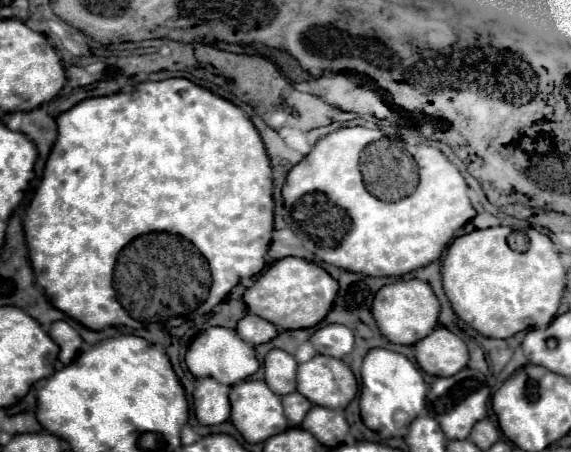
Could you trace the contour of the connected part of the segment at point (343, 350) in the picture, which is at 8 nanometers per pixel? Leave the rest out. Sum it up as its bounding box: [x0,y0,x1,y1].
[311,324,353,358]

